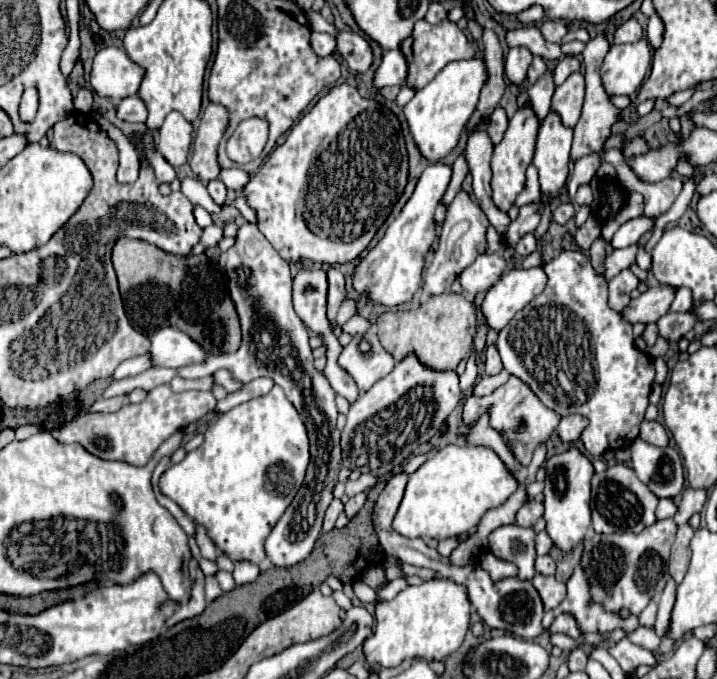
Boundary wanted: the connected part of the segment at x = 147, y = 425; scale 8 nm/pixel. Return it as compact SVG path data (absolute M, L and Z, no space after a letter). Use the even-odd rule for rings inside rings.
M169 384L157 386L147 392L147 398L139 404L125 404L117 412L103 414L103 412L91 412L77 416L69 424L65 424L57 436L59 442L81 444L87 452L95 454L103 460L123 460L133 466L145 466L147 460L153 456L153 452L159 448L159 444L175 434L177 430L183 430L187 424L195 422L209 410L213 410L217 404L213 392L203 390L189 390L189 392L173 392Z

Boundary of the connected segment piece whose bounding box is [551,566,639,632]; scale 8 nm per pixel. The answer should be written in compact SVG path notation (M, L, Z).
M581 566L575 568L573 576L567 582L567 598L559 604L559 608L551 612L555 616L561 612L571 612L577 618L577 624L583 632L605 632L605 630L615 629L633 632L639 628L639 621L635 615L623 619L618 615L605 612L599 604L591 602L589 584Z

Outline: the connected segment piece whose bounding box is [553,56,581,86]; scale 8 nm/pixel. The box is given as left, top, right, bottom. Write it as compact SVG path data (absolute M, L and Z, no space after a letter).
M565 56L565 58L561 58L561 60L557 62L555 74L553 74L555 84L557 84L557 86L563 84L573 72L579 72L579 68L581 68L581 64L579 64L579 60L577 60L575 56Z

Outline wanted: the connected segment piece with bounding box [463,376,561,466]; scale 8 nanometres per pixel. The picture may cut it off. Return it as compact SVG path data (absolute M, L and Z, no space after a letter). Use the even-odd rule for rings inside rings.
M511 376L509 382L501 388L497 388L491 396L485 398L477 398L477 396L469 396L465 402L465 410L463 410L463 422L465 424L473 424L487 408L491 408L491 420L489 424L499 430L499 434L505 438L507 446L511 448L511 452L515 454L515 458L527 466L531 462L533 450L537 448L539 442L545 442L549 438L549 434L557 428L559 424L559 414L551 412L535 394L533 390L523 384L519 378Z

